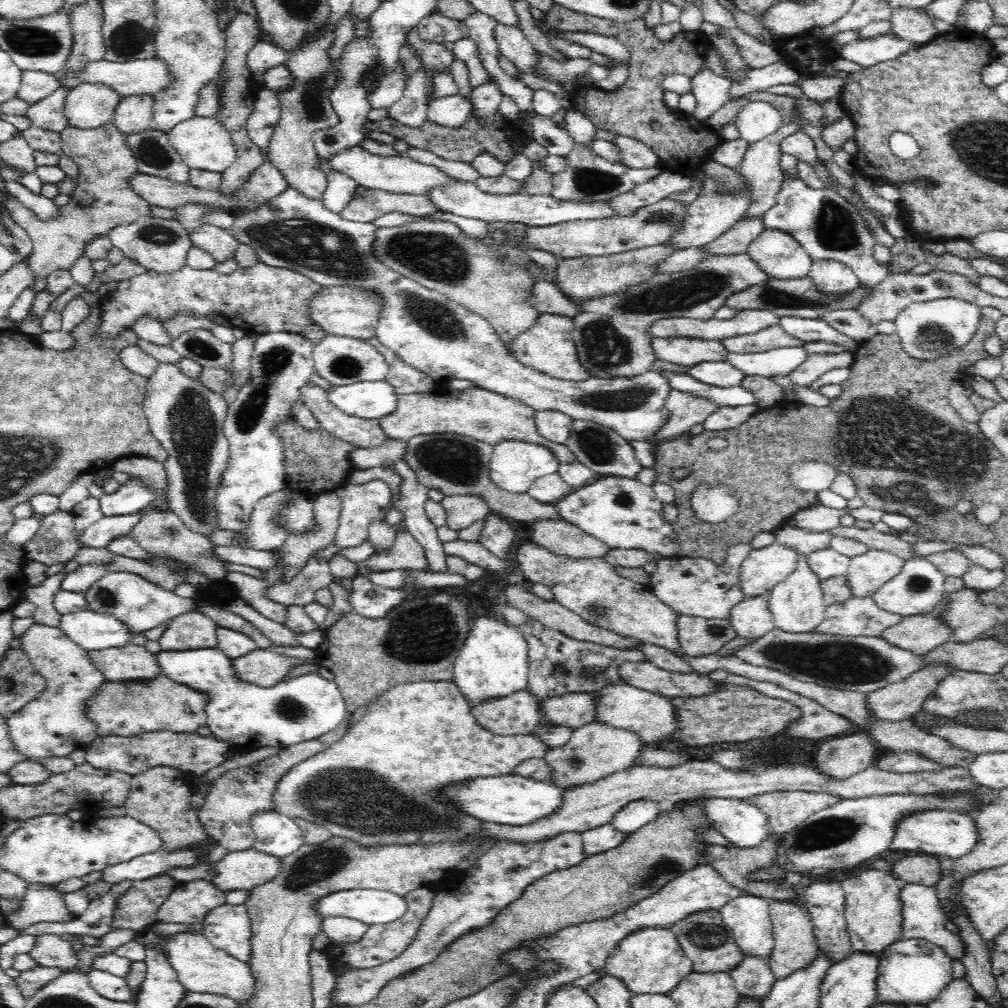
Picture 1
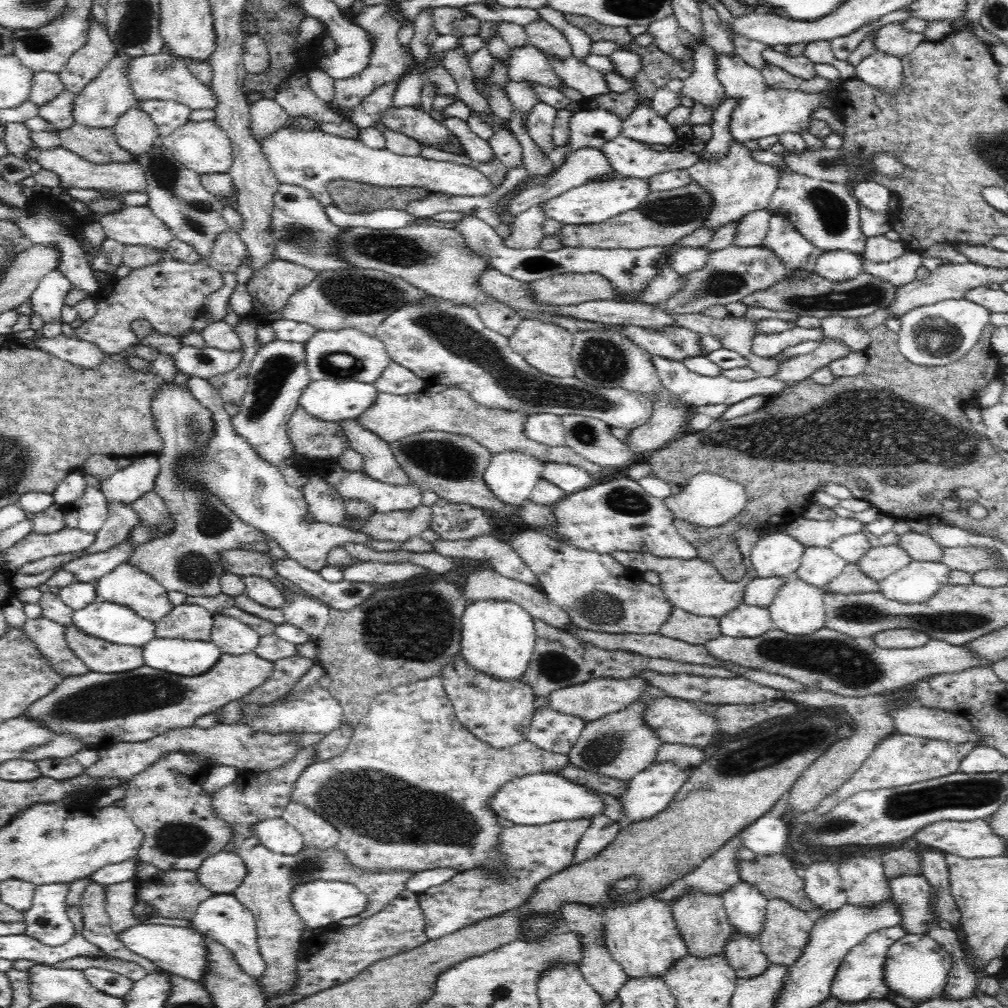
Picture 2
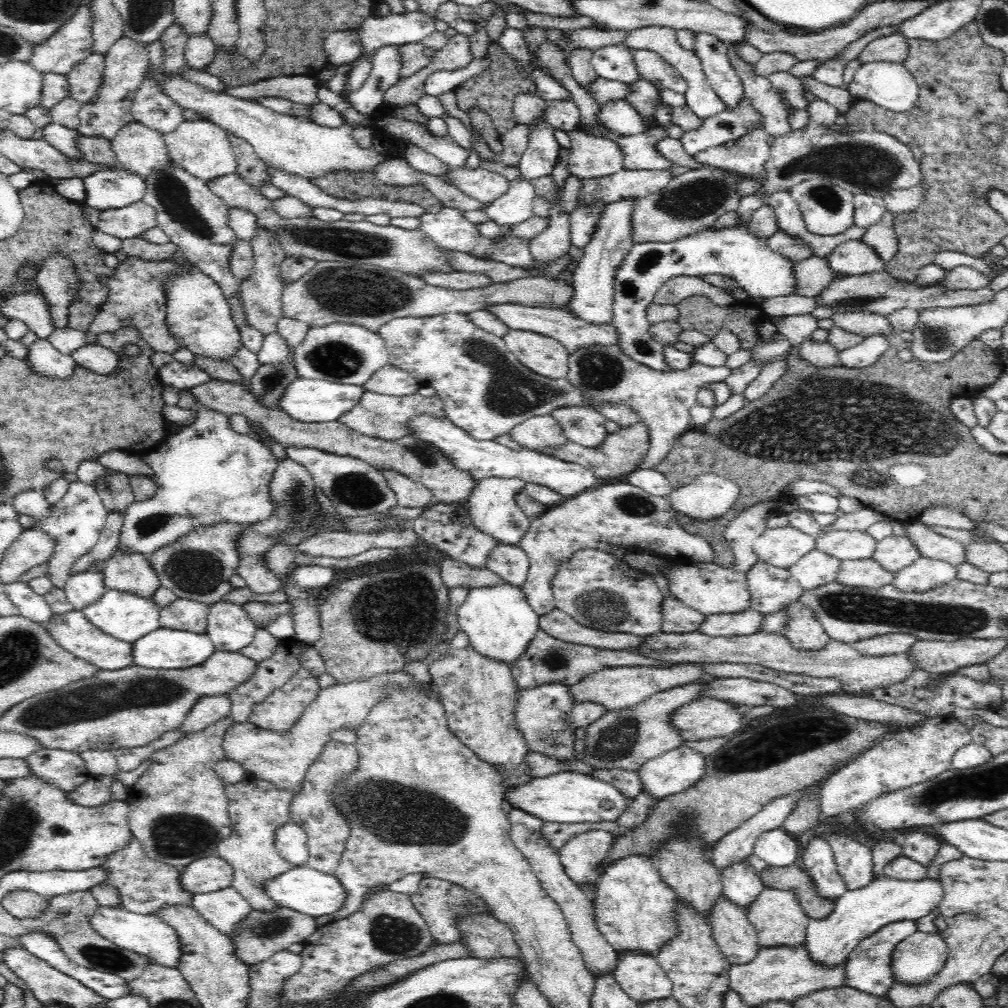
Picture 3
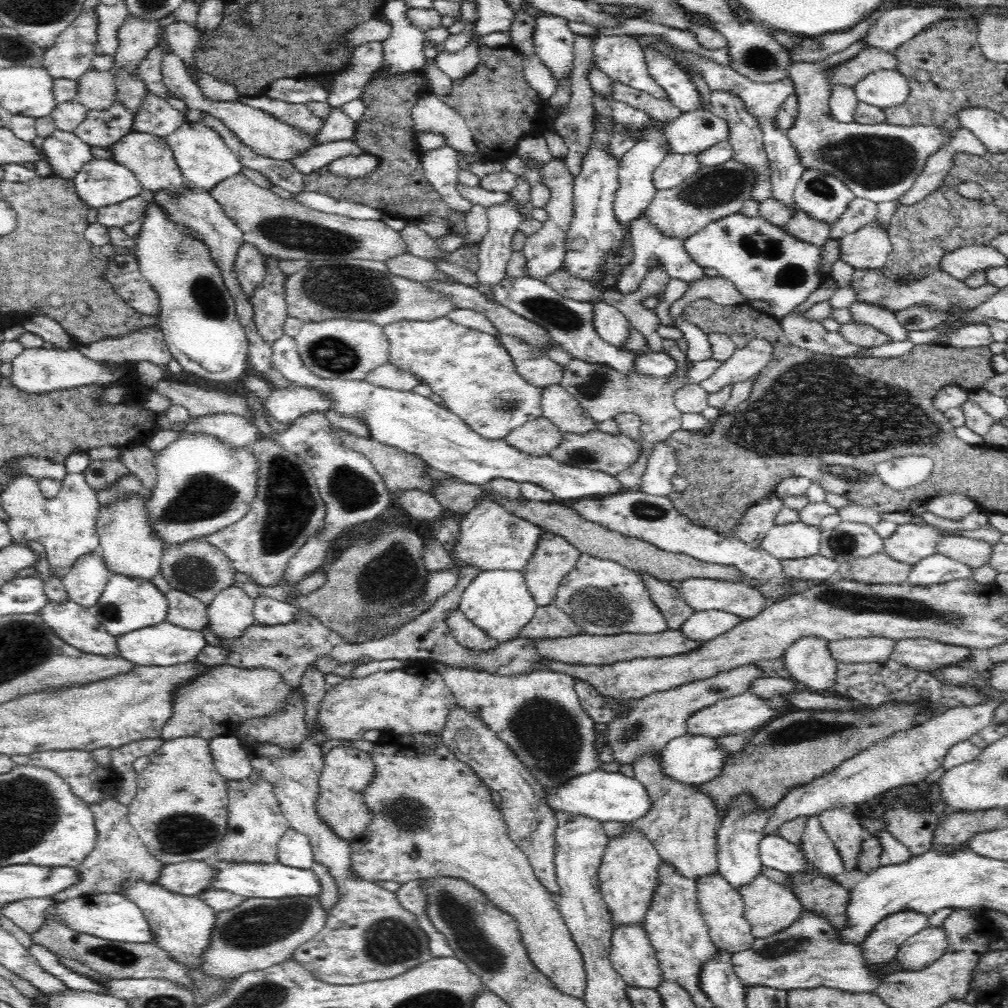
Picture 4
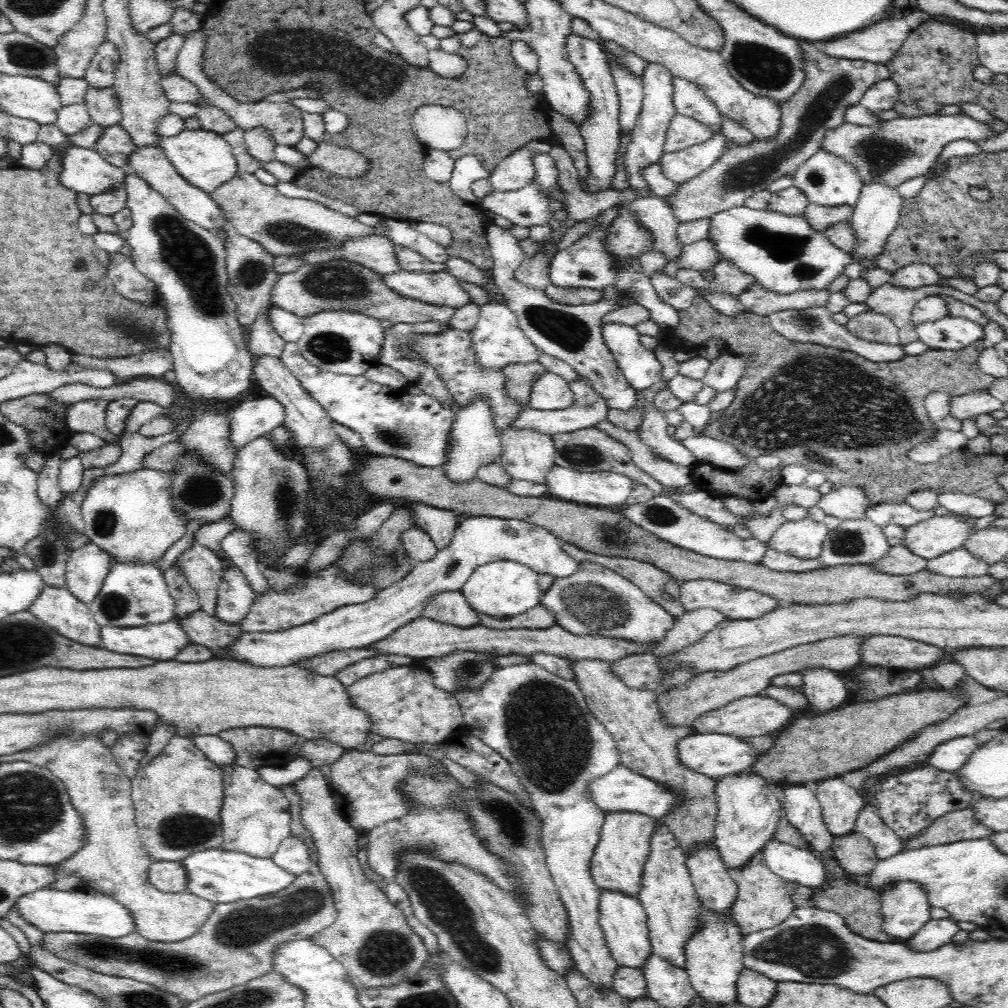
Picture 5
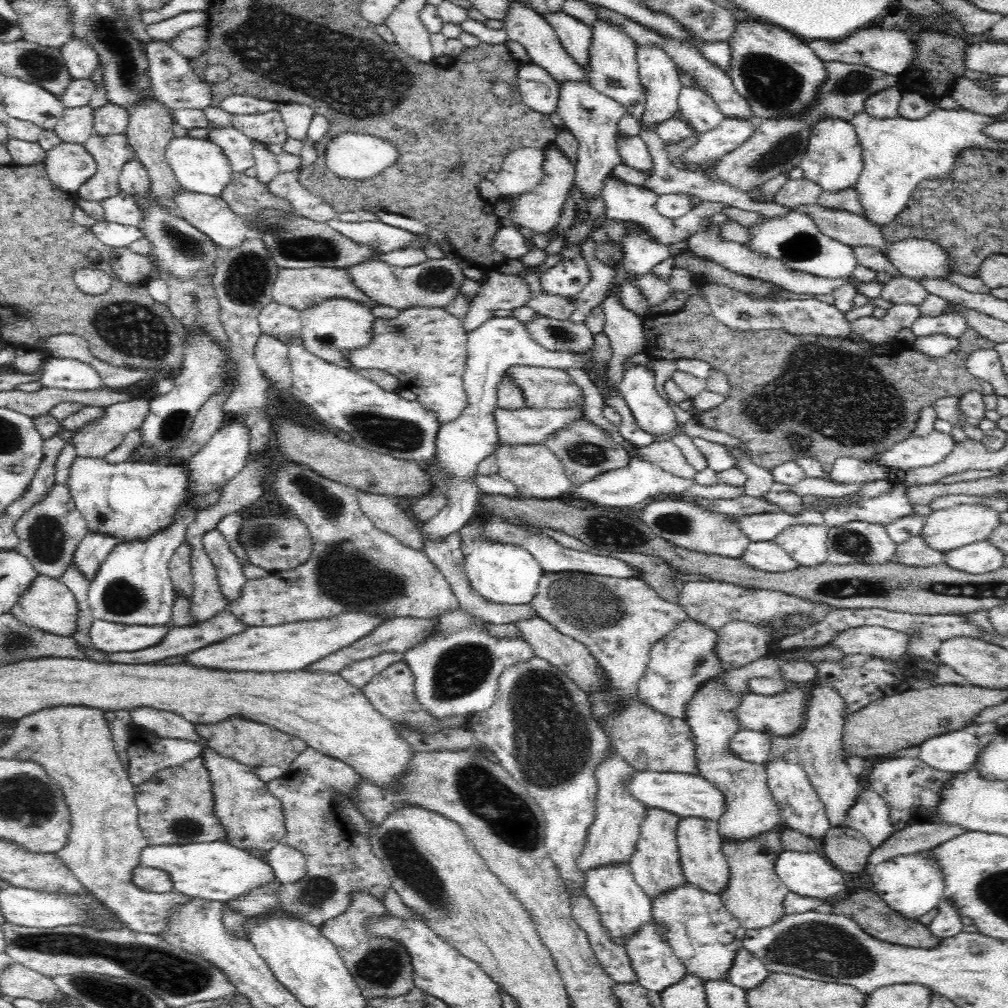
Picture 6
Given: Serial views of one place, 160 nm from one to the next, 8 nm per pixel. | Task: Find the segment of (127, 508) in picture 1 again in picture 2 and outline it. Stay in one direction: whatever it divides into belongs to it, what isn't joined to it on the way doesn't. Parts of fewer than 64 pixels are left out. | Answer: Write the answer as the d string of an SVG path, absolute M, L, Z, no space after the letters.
M158 454L133 456L132 464L114 472L110 478L100 481L100 490L109 504L132 505L146 492L156 490L156 476L161 465Z

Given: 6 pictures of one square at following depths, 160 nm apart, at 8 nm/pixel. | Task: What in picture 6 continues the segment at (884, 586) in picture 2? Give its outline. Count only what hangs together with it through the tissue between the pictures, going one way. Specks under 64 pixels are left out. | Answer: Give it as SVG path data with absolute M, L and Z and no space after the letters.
M982 540L946 553L946 564L970 574L982 574L1004 566L1004 551L988 540Z

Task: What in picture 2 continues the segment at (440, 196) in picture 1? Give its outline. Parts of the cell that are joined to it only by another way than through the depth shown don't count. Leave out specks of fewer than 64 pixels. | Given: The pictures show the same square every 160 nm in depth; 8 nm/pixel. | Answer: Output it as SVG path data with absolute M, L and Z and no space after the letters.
M635 176L614 177L605 181L588 181L556 198L542 203L546 219L565 225L606 222L613 216L632 210L650 194L650 181Z

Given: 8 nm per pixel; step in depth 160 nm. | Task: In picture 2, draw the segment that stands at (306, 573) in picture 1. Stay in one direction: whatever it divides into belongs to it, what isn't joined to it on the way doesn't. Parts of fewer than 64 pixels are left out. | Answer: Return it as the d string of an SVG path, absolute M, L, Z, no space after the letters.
M188 376L187 384L194 398L211 412L213 435L205 446L204 456L184 457L180 462L182 466L176 468L178 471L176 475L184 481L192 481L192 485L218 497L222 504L245 524L250 524L268 534L286 551L289 558L312 571L319 572L326 566L327 556L332 548L346 542L363 544L378 552L406 550L425 553L433 550L431 543L420 536L410 538L405 543L395 543L372 539L361 531L352 531L347 527L312 521L312 517L308 515L308 503L304 499L302 490L290 487L284 481L285 466L275 466L263 460L256 453L256 449L236 432L232 427L231 416L224 409L225 402L214 385L210 384L208 379L197 376Z

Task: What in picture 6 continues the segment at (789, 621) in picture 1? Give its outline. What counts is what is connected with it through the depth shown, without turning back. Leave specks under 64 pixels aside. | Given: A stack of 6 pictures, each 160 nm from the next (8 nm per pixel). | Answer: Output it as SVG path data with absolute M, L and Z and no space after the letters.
M812 683L809 688L808 706L805 713L805 728L789 736L792 746L798 752L798 760L807 772L808 778L825 804L832 827L842 825L849 808L856 802L860 792L858 778L852 775L844 758L843 731L846 716L844 699L828 686Z

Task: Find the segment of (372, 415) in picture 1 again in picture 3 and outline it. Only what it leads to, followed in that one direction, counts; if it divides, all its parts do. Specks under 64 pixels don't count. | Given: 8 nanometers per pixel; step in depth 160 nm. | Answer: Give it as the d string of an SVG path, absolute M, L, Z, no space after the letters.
M299 376L285 388L284 394L279 398L279 409L300 422L338 421L339 416L359 402L364 391L366 390L363 385L354 386Z

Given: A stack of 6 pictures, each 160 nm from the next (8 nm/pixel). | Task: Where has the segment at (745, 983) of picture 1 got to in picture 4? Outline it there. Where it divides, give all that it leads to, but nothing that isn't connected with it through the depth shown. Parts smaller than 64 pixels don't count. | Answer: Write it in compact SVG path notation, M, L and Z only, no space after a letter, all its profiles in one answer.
M719 871L698 877L695 883L697 884L699 909L709 926L709 934L714 945L731 954L738 954L738 952L752 948L756 938L752 935L751 924L745 919L743 898L739 890L730 885Z

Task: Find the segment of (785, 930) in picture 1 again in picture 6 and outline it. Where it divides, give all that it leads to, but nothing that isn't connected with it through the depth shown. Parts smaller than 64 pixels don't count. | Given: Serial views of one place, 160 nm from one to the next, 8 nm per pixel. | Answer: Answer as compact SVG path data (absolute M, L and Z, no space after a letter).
M780 828L761 832L751 839L723 839L723 853L730 872L728 884L719 895L724 906L745 929L767 927L785 915L783 900L790 890L780 880L774 866L782 850Z

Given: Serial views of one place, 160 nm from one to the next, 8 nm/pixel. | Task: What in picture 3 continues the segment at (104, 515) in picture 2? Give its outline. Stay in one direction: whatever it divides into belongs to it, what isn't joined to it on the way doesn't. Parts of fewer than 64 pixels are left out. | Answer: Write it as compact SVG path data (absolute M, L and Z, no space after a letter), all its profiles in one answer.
M72 482L69 484L66 495L56 505L52 505L44 495L43 490L26 490L16 494L14 498L9 501L14 507L18 515L28 515L34 517L36 522L33 528L38 531L42 531L50 537L55 538L55 545L53 548L53 555L48 559L48 574L47 577L51 580L57 588L63 588L66 585L66 581L70 578L70 568L72 564L84 556L87 552L90 552L94 545L98 542L100 534L106 525L109 511L106 505L103 504L102 498L98 495L96 489L91 484L85 484L82 482Z

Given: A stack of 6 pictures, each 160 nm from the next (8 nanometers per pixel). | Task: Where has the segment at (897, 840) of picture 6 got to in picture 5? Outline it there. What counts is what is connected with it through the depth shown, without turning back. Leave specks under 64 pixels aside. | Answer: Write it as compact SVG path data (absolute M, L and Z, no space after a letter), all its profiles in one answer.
M964 808L938 817L928 828L903 841L901 852L937 844L950 844L957 840L990 837L993 833L993 830L977 822L972 809Z

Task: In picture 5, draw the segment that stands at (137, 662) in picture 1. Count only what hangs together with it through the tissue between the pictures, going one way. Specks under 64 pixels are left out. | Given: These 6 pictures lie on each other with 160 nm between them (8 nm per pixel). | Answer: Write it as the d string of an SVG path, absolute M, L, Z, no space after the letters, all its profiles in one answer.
M48 586L28 607L36 618L58 634L93 647L101 646L101 626L94 620L89 606L70 593L66 586Z

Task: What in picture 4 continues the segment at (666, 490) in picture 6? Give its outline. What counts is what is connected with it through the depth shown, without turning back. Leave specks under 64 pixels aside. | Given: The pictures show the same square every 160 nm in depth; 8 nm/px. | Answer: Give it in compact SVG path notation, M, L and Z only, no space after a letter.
M283 334L276 342L272 343L272 365L274 369L280 371L286 379L292 381L297 386L305 386L320 390L327 394L332 401L331 409L342 416L361 417L366 421L372 440L399 448L400 451L411 453L422 458L426 465L440 471L442 474L453 476L456 480L469 484L478 484L487 486L490 480L502 478L503 480L512 480L518 483L538 484L541 488L552 492L555 499L562 500L580 500L592 499L597 497L611 496L622 493L623 485L615 478L600 470L590 470L586 468L577 468L566 465L554 460L549 456L530 456L524 452L512 448L505 439L490 440L474 432L468 424L458 415L455 415L450 409L432 401L430 397L421 396L414 391L397 391L396 389L384 388L370 384L364 380L350 379L324 379L310 369L304 366L295 339Z

